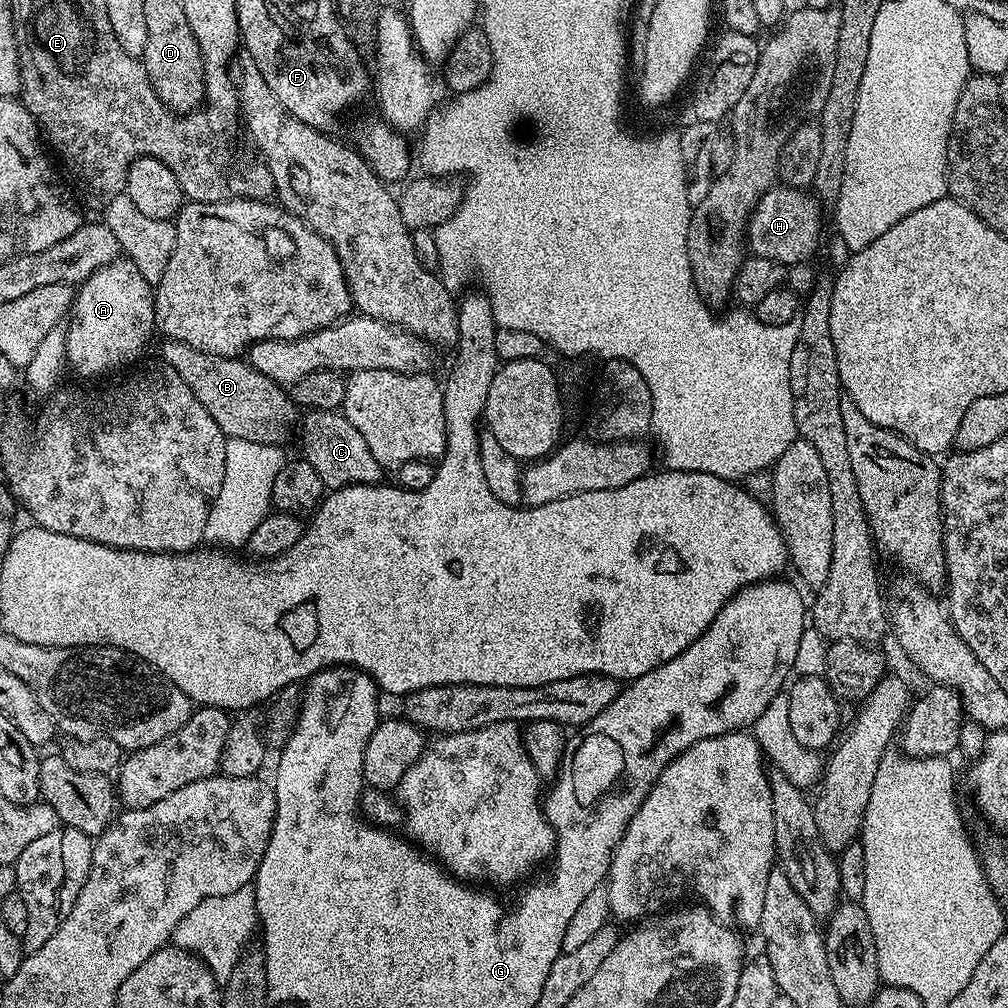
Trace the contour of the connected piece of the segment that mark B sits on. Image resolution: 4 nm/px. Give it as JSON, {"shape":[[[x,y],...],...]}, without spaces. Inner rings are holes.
{"shape":[[[168,340],[165,345],[162,359],[174,366],[174,370],[178,370],[182,382],[186,382],[190,390],[194,390],[194,398],[198,398],[198,402],[206,406],[206,414],[210,414],[210,418],[218,422],[225,437],[283,445],[284,439],[291,432],[293,435],[298,408],[291,395],[281,385],[266,378],[266,374],[254,370],[247,359],[211,356],[177,340]]]}

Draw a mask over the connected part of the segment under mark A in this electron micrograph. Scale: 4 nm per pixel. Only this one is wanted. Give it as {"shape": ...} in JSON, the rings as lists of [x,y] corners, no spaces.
{"shape":[[[117,258],[94,270],[94,274],[79,285],[74,296],[76,317],[66,324],[67,367],[80,376],[104,376],[138,359],[148,339],[154,336],[153,295],[153,285],[142,278],[132,260]]]}

